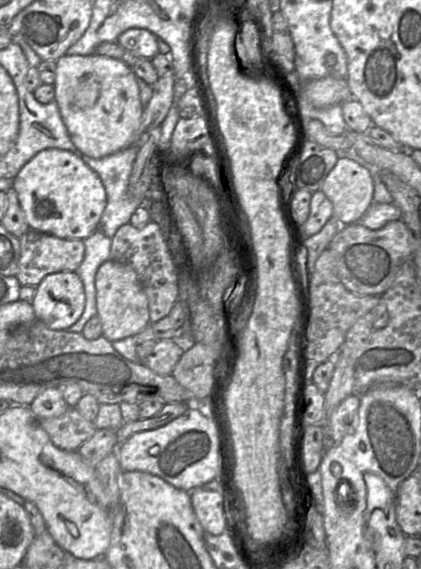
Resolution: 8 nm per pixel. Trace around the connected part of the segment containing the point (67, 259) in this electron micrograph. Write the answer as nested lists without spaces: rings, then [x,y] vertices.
[[[29,229],[19,238],[20,259],[16,278],[21,285],[36,287],[51,273],[76,271],[84,259],[85,244],[81,239],[61,239],[51,234]]]

